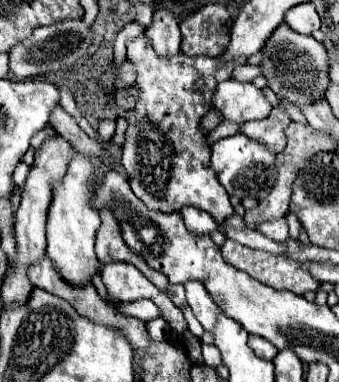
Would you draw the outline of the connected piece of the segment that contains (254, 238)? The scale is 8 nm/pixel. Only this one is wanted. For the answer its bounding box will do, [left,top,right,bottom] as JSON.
[225,228,285,254]

